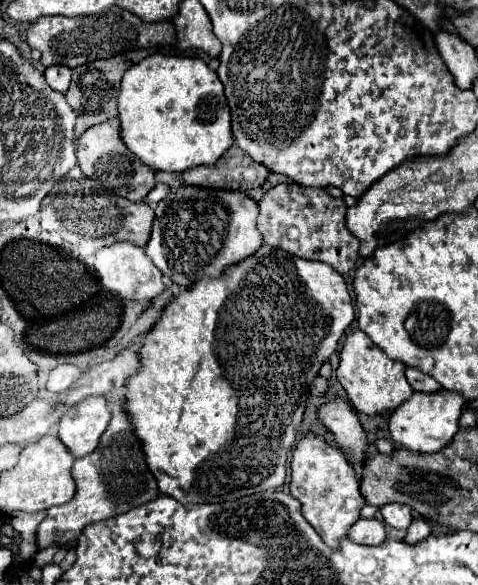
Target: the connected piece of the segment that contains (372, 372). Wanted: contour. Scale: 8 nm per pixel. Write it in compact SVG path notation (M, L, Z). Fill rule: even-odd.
M354 330L346 342L344 348L340 352L340 366L336 370L338 382L344 386L352 406L360 412L360 414L368 414L374 416L376 412L382 410L394 410L396 406L400 406L404 400L408 400L412 396L412 388L404 376L404 364L400 360L392 360L388 358L362 330Z

